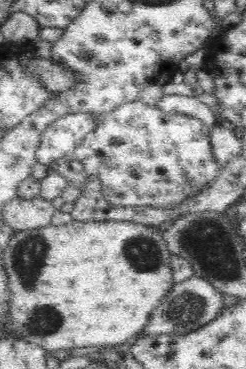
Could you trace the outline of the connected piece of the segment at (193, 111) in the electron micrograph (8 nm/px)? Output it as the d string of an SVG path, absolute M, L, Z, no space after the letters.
M165 93L157 105L165 111L187 113L201 119L209 128L217 124L218 117L211 108L199 98L184 93Z

